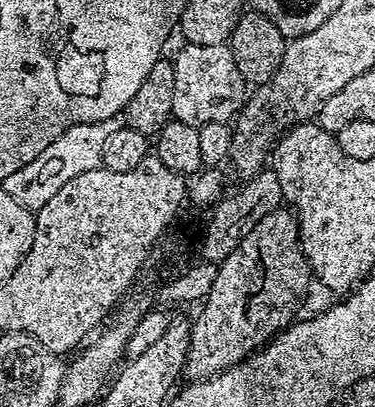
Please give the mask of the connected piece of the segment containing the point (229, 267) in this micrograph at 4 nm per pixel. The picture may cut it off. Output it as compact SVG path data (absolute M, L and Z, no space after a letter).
M285 206L255 222L254 228L246 234L243 242L224 261L218 263L217 268L214 286L211 287L208 299L200 305L201 313L198 314L197 321L192 321L189 329L184 375L189 376L188 379L193 382L210 380L220 372L238 367L250 354L264 348L278 332L294 323L298 315L297 304L304 302L305 295L309 292L309 280L311 284L309 263L303 254L296 215Z

